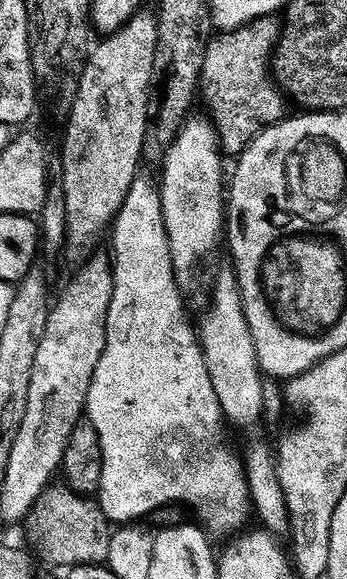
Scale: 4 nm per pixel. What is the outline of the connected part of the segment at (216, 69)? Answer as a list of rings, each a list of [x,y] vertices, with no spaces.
[[[275,16],[260,17],[257,21],[248,21],[231,31],[220,31],[205,44],[204,58],[200,68],[199,96],[204,96],[207,116],[216,128],[217,142],[225,154],[238,155],[241,153],[267,125],[276,125],[286,116],[286,98],[280,92],[279,85],[272,80],[270,72],[270,58],[272,50],[280,39],[281,22]]]

